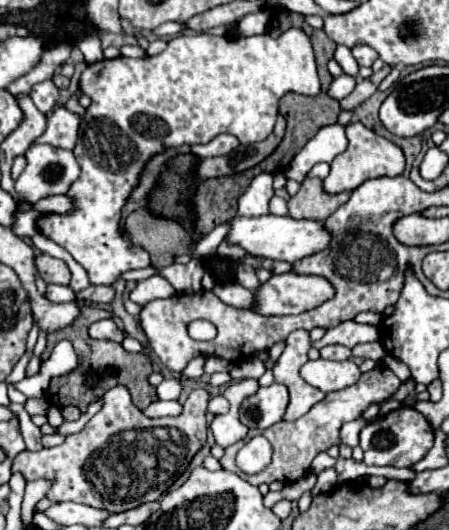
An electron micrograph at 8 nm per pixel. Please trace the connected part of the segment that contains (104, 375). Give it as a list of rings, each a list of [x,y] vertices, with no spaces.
[[[82,314],[82,318],[78,318],[78,322],[74,322],[74,326],[68,326],[66,330],[58,330],[58,334],[48,334],[46,352],[50,352],[54,348],[54,344],[60,342],[62,338],[66,338],[74,344],[74,350],[78,354],[78,368],[68,376],[58,378],[58,384],[52,384],[48,390],[52,402],[58,404],[60,408],[72,404],[72,406],[78,406],[80,410],[86,410],[86,406],[92,400],[104,396],[106,390],[110,390],[118,384],[126,386],[132,392],[132,402],[140,410],[146,410],[154,400],[158,400],[156,388],[148,384],[148,376],[152,372],[150,360],[144,354],[126,352],[116,342],[94,342],[94,338],[88,336],[88,314]]]

